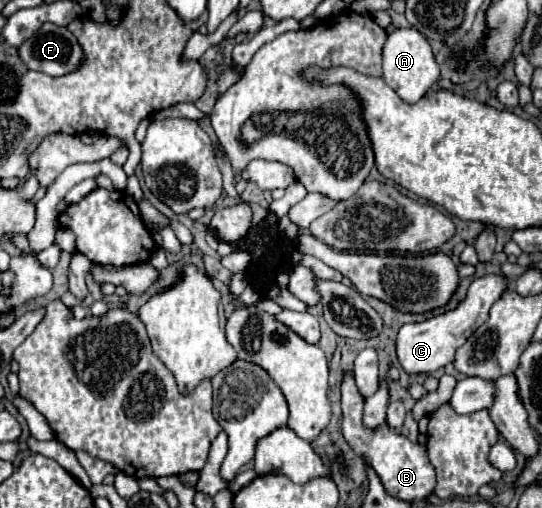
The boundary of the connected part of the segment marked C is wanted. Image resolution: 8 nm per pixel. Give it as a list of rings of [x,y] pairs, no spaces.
[[[484,275],[480,279],[474,279],[468,287],[468,293],[464,301],[458,303],[454,311],[446,311],[440,315],[434,315],[420,323],[406,323],[396,341],[396,353],[400,359],[400,365],[406,373],[434,373],[448,363],[454,361],[454,351],[466,343],[466,339],[488,319],[488,311],[492,303],[496,303],[508,289],[508,279],[502,275]]]

